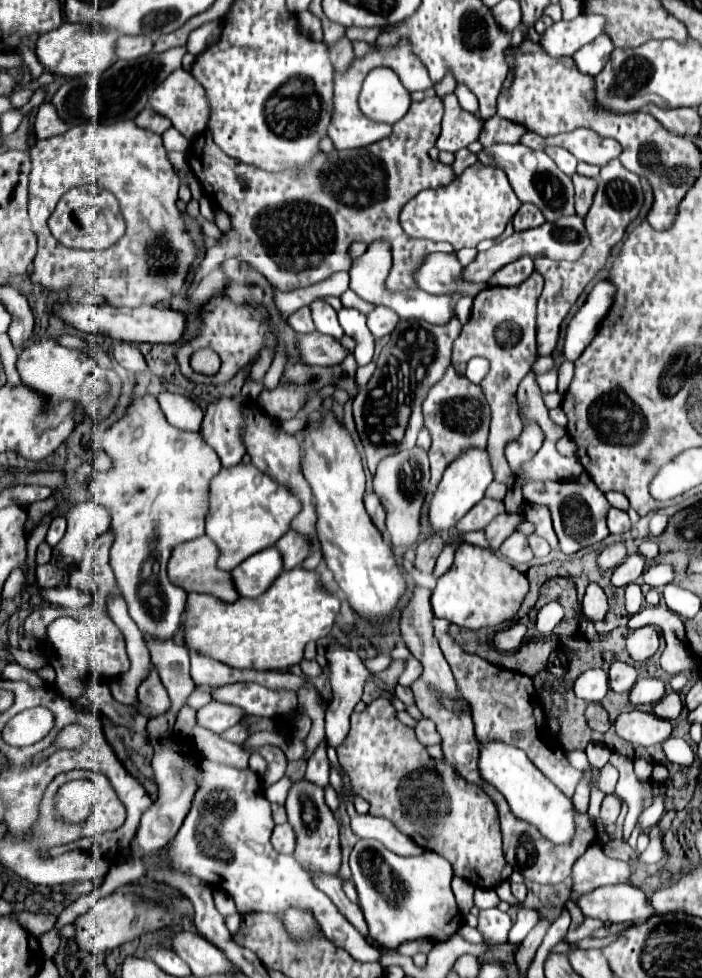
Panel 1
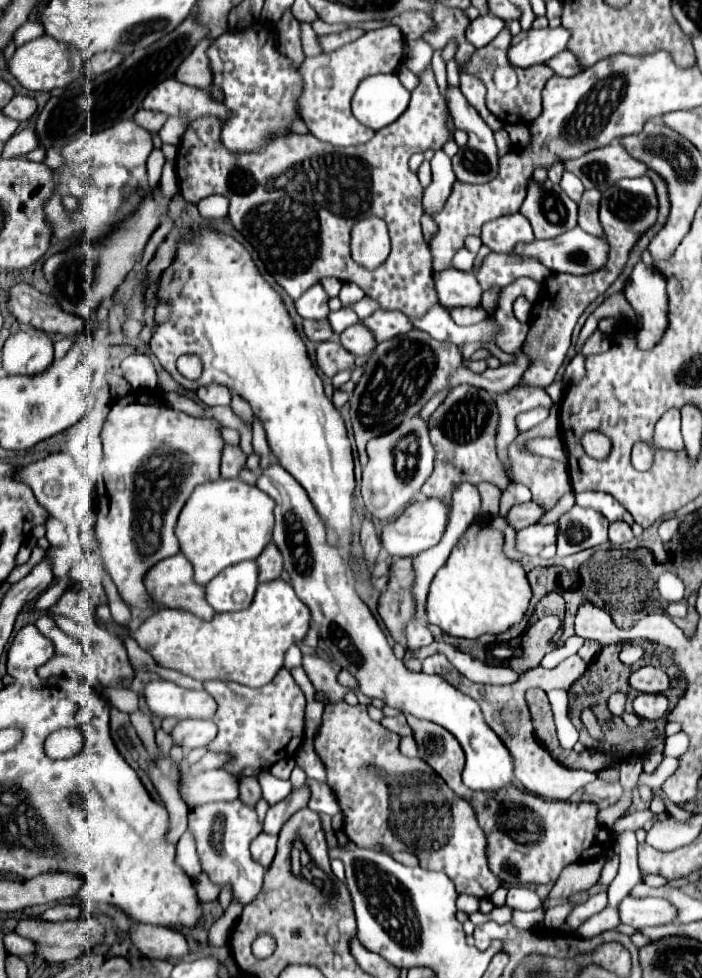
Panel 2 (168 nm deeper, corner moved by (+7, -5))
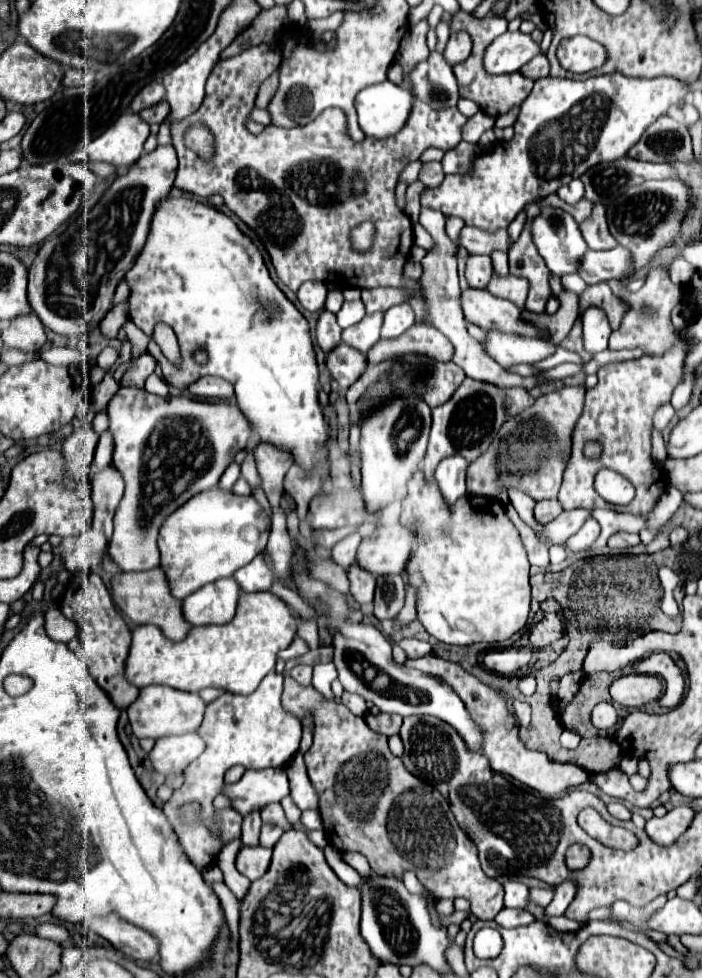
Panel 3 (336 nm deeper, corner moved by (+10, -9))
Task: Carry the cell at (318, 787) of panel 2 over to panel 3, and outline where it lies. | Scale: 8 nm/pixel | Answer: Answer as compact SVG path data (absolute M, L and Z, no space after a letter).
M302 753L294 755L294 759L286 765L286 773L290 779L290 795L294 799L294 803L306 811L306 809L318 809L318 791L312 787L312 781L308 779L306 773L306 765L302 761Z

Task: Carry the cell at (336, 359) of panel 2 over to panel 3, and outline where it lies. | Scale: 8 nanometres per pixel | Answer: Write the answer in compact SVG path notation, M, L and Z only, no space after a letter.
M334 347L334 351L326 353L326 367L332 379L336 379L342 391L346 391L364 371L366 357L352 347Z

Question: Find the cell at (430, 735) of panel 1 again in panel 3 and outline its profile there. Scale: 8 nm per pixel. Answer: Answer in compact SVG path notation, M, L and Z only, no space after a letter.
M380 713L380 715L368 715L368 717L366 717L366 723L368 723L376 733L382 733L382 735L390 737L390 735L396 735L396 733L400 731L402 717L400 717L400 715Z

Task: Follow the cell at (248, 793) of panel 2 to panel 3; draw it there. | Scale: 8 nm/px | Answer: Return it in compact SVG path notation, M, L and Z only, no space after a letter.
M252 811L252 813L248 813L248 815L244 817L244 823L242 823L242 843L244 843L244 845L254 845L254 843L258 843L260 825L262 825L260 811Z

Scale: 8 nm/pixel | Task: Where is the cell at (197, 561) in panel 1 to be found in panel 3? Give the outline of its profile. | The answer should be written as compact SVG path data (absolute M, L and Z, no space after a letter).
M156 567L148 571L136 571L136 573L118 573L112 581L114 591L114 603L138 625L142 623L154 623L162 627L162 633L168 635L168 639L180 641L188 635L188 631L194 627L186 617L182 615L182 601L176 599L170 591L166 573Z

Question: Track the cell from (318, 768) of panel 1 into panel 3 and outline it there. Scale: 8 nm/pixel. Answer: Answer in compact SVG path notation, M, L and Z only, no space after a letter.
M264 823L262 831L260 831L260 845L262 847L274 847L282 833L284 833L282 827L278 827L274 823Z

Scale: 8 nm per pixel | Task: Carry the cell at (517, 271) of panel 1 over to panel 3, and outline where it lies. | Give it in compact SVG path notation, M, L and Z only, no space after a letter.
M470 255L466 263L466 281L470 287L486 289L492 277L492 259L486 255Z

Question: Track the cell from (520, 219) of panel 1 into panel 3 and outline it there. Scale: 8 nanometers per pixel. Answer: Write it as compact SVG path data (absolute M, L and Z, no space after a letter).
M464 227L460 235L460 245L470 255L492 255L492 251L508 253L514 241L508 235L508 229L496 229L494 233L478 229L478 227Z

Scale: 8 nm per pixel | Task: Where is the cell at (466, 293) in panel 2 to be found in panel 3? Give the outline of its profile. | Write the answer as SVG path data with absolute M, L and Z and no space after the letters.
M464 289L460 295L460 305L464 319L484 331L500 329L516 331L516 335L538 337L538 331L534 331L534 327L526 327L526 323L518 319L520 309L514 303L494 297L488 289Z

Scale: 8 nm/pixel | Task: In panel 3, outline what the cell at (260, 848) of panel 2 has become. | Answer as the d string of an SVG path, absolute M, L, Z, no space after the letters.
M244 845L236 857L236 869L246 875L250 881L260 879L270 865L272 849L260 845Z

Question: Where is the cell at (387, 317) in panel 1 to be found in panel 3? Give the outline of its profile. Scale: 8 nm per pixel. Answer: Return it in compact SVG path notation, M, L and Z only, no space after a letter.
M406 303L402 305L394 305L384 313L384 325L382 325L382 339L396 339L400 337L404 331L408 331L408 327L412 327L414 321L414 313L410 311L410 307L406 307Z

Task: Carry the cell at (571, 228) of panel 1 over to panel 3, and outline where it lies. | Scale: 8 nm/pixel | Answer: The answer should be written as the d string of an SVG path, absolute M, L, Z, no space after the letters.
M614 247L610 251L588 249L578 269L578 275L588 285L596 285L600 281L610 279L624 279L628 273L630 273L630 253L624 247Z

